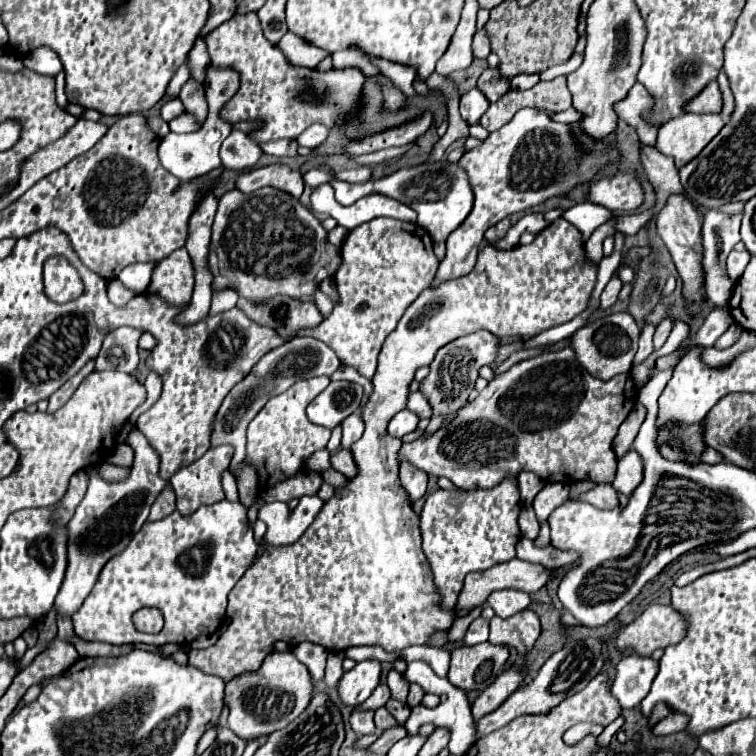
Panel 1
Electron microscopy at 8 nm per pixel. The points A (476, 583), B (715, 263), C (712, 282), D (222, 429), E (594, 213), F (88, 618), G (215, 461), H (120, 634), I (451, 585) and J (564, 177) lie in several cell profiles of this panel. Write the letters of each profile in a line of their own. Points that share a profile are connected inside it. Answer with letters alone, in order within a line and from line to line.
A
B C
D
E
F H
G
I
J

